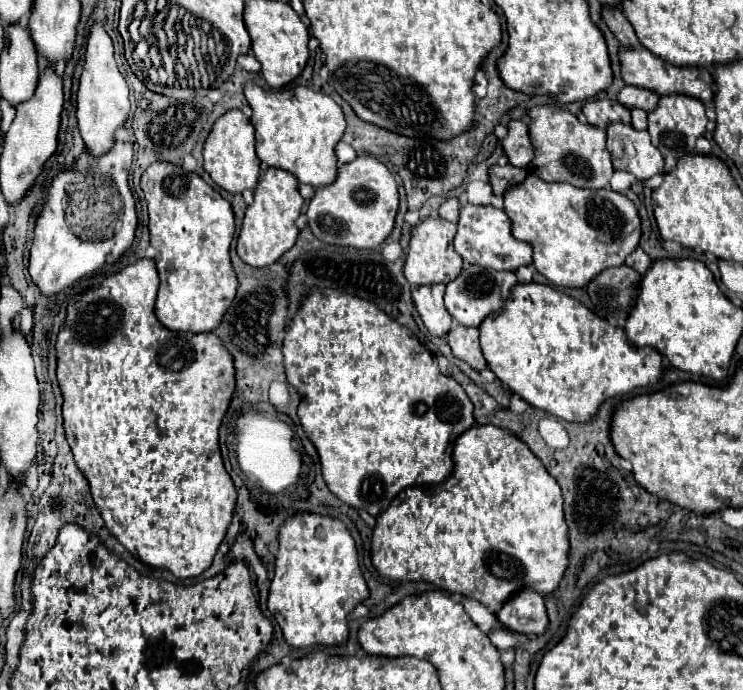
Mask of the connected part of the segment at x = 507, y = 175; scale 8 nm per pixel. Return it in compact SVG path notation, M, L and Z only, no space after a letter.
M512 164L506 166L492 166L490 168L490 184L496 196L504 196L512 186L518 186L528 176L526 168L516 168Z

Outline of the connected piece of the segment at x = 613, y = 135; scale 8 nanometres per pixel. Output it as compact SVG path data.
M610 124L608 126L608 150L616 170L624 170L644 182L656 174L664 174L664 158L650 142L648 132L638 132L632 126Z

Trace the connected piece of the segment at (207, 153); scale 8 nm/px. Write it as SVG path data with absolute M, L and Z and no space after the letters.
M230 110L222 118L216 120L212 132L204 144L204 170L210 178L224 188L226 192L238 194L244 190L254 190L260 170L260 158L256 156L256 142L254 142L254 126L240 110Z

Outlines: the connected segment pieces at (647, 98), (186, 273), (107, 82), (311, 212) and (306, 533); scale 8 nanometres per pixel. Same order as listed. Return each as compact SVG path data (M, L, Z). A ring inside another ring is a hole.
M624 86L618 94L618 102L630 110L640 108L640 110L652 112L658 106L658 100L660 100L658 94L644 88L634 88L634 86Z
M154 162L142 174L142 190L148 202L150 244L156 248L156 268L160 274L160 290L156 298L158 320L174 332L212 332L222 324L226 310L232 306L238 290L238 276L232 268L230 246L236 232L232 204L222 198L196 172L188 172L172 162Z
M94 24L86 44L86 64L80 76L76 116L82 140L92 156L106 154L116 142L116 130L130 120L130 88L114 60L114 46L102 24Z
M358 156L354 162L340 166L334 184L316 190L316 196L308 202L306 216L310 230L318 240L336 246L372 250L392 234L398 206L400 196L390 170L372 156Z
M296 514L282 528L278 536L276 574L270 584L268 610L274 614L286 642L292 648L310 646L342 646L348 642L350 626L348 614L370 596L366 580L358 564L358 550L350 530L344 522L320 514Z

